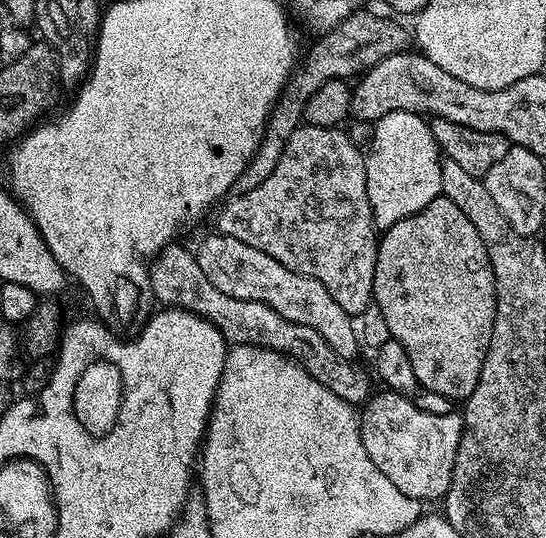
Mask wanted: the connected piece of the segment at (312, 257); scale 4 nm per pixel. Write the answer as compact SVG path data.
M308 125L297 127L295 133L291 133L291 141L287 141L287 145L283 149L283 157L279 157L279 163L275 165L275 169L271 169L271 177L267 177L267 181L263 181L255 189L234 194L220 208L220 211L221 216L217 219L216 227L220 234L227 237L235 237L235 241L243 241L243 245L255 245L255 249L263 249L263 253L267 253L267 257L275 257L275 261L279 261L279 265L283 265L295 273L303 273L307 277L315 277L315 281L319 281L319 285L323 285L323 289L327 289L327 293L331 293L331 297L335 297L335 301L339 301L339 305L343 305L343 309L349 315L360 317L368 307L370 310L373 303L373 282L375 281L379 228L373 224L371 205L367 201L365 155L362 148L354 143L353 138L349 136L348 130L341 127L310 127Z

